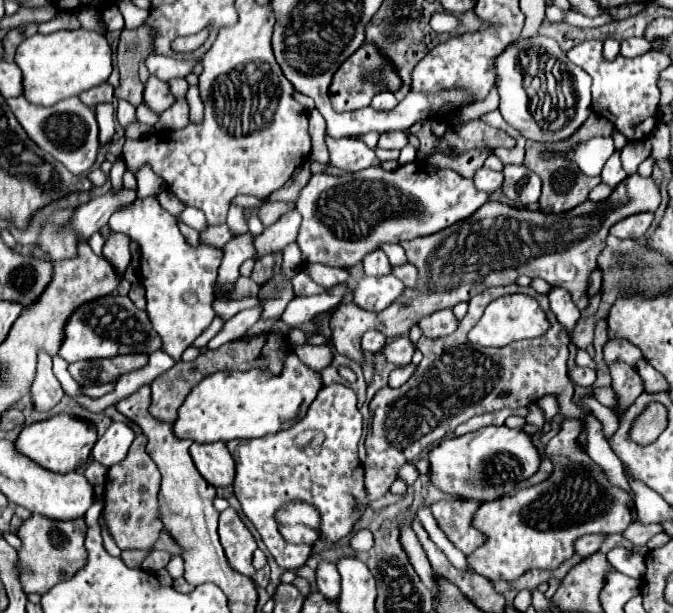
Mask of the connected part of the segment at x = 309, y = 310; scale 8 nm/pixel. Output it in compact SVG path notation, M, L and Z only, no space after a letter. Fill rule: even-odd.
M335 285L329 291L325 291L321 295L315 295L315 297L293 297L291 303L287 305L287 309L283 311L281 321L285 325L289 325L291 329L295 329L297 325L303 325L305 321L311 321L317 315L325 313L327 309L339 305L345 293L349 293L347 287Z

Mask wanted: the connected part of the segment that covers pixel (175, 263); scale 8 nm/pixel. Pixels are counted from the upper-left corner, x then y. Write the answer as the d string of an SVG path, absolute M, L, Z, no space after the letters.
M157 197L135 199L129 207L117 211L109 219L109 227L117 233L129 235L139 243L139 277L145 287L149 319L163 339L163 351L169 353L175 361L181 361L181 353L211 325L215 317L211 301L223 249L207 243L199 243L197 247L189 245L183 239L175 217L159 205Z

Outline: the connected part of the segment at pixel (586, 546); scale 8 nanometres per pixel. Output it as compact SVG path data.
M605 533L585 535L585 537L581 537L581 539L577 539L577 541L575 541L575 551L577 551L577 555L581 555L581 557L593 555L593 553L597 553L597 551L599 551L599 547L601 547L601 543L603 543L605 539L607 539L607 535L605 535Z

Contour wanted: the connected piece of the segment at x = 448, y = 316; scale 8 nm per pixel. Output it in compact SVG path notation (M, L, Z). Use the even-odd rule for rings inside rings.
M443 309L443 311L437 311L433 315L427 315L419 321L419 327L423 331L423 335L427 337L443 337L443 335L449 335L457 329L459 325L459 319L453 315L451 309Z

